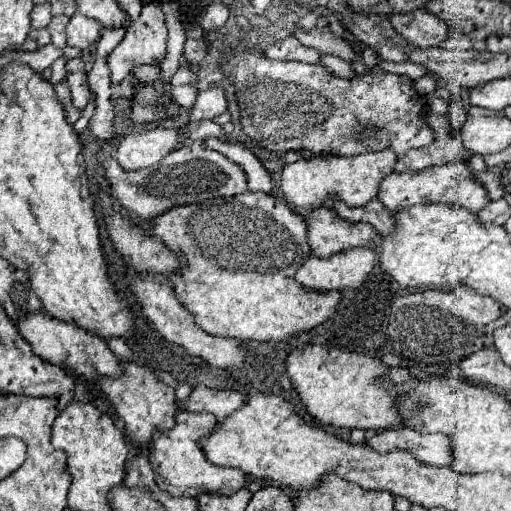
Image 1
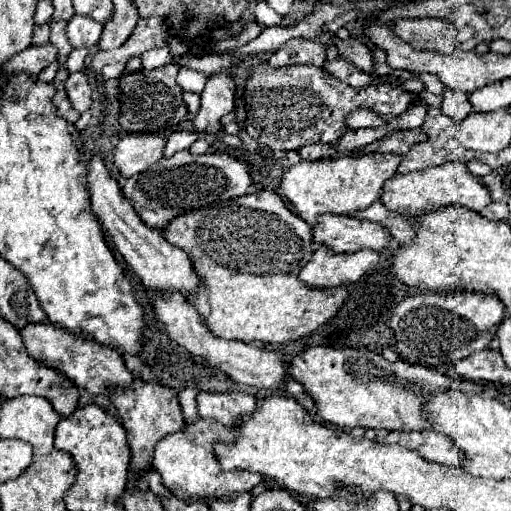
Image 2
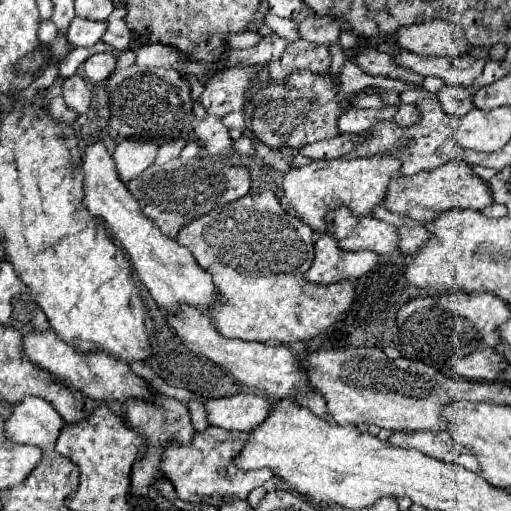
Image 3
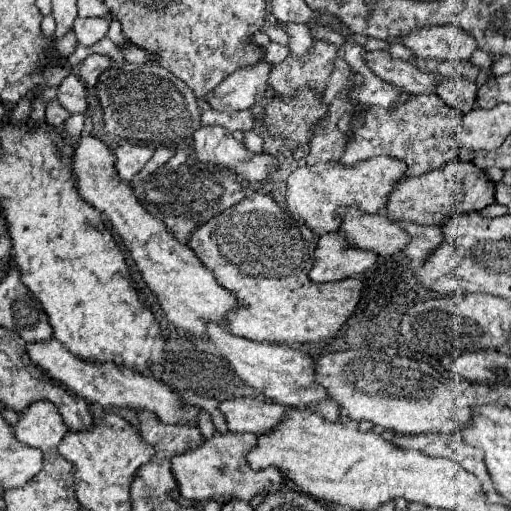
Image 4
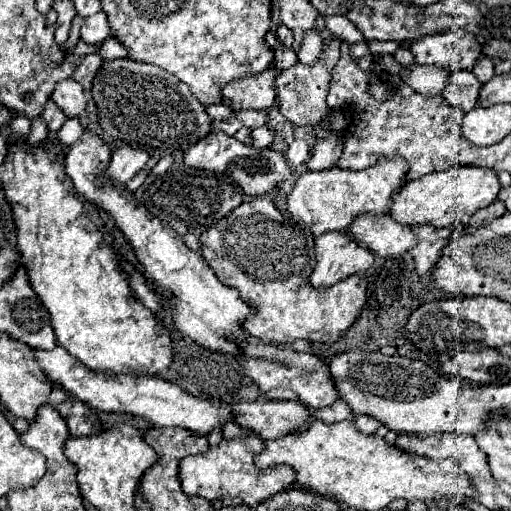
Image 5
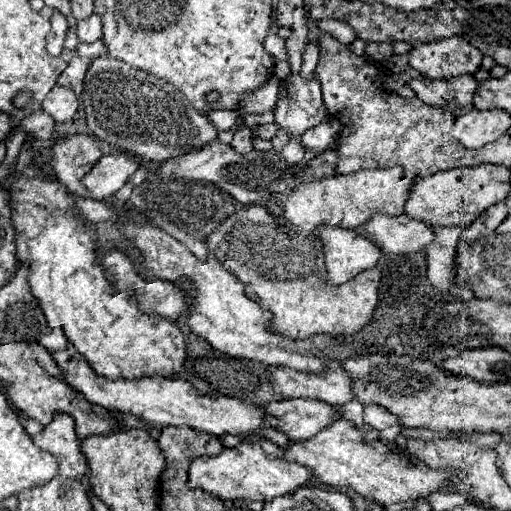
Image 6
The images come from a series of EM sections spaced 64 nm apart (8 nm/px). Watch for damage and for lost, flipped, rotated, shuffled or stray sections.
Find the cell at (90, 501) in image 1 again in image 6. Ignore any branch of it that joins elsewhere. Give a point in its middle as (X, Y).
(127, 468)

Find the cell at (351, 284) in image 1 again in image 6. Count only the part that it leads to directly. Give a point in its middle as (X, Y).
(348, 252)

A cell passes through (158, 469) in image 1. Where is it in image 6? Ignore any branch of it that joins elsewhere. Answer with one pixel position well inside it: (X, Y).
(249, 472)

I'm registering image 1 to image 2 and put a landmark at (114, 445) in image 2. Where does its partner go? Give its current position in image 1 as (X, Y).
(114, 445)

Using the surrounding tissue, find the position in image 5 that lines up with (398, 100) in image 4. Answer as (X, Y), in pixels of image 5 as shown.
(398, 100)

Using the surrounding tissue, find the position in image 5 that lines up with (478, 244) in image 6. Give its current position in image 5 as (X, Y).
(471, 247)

